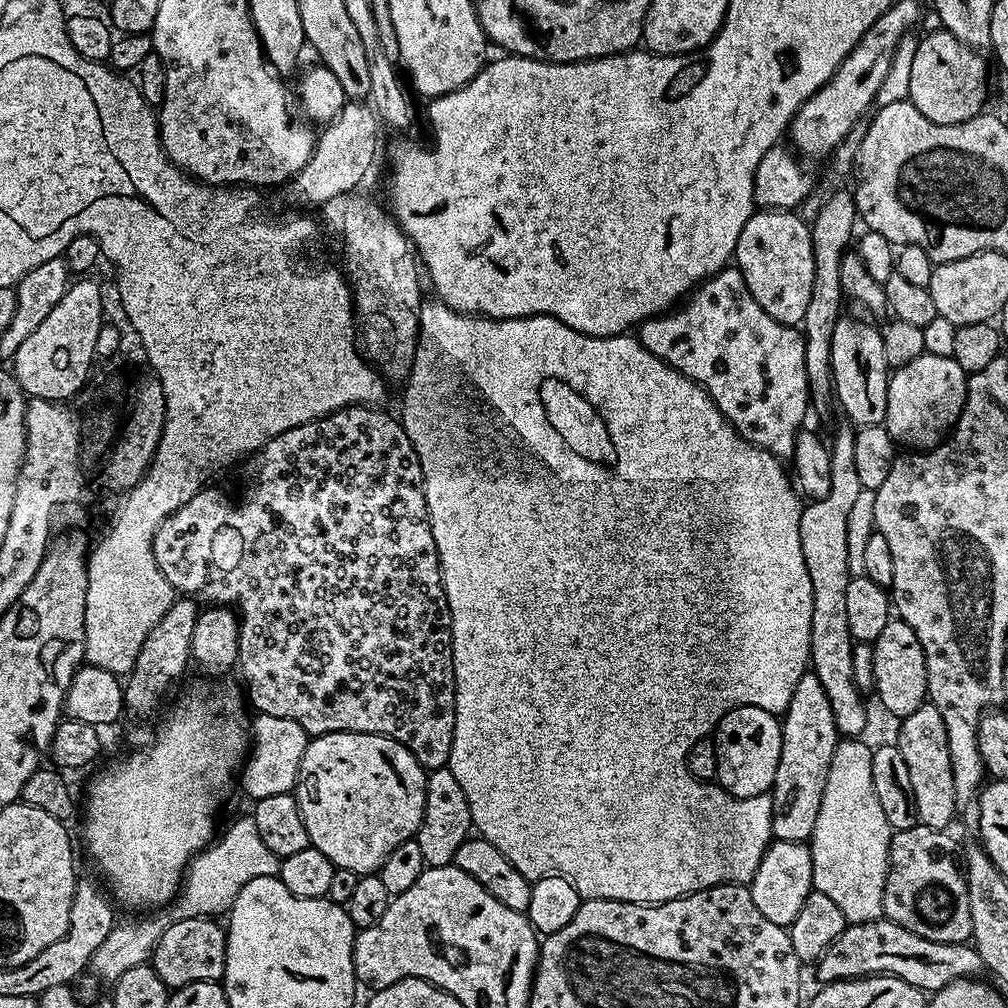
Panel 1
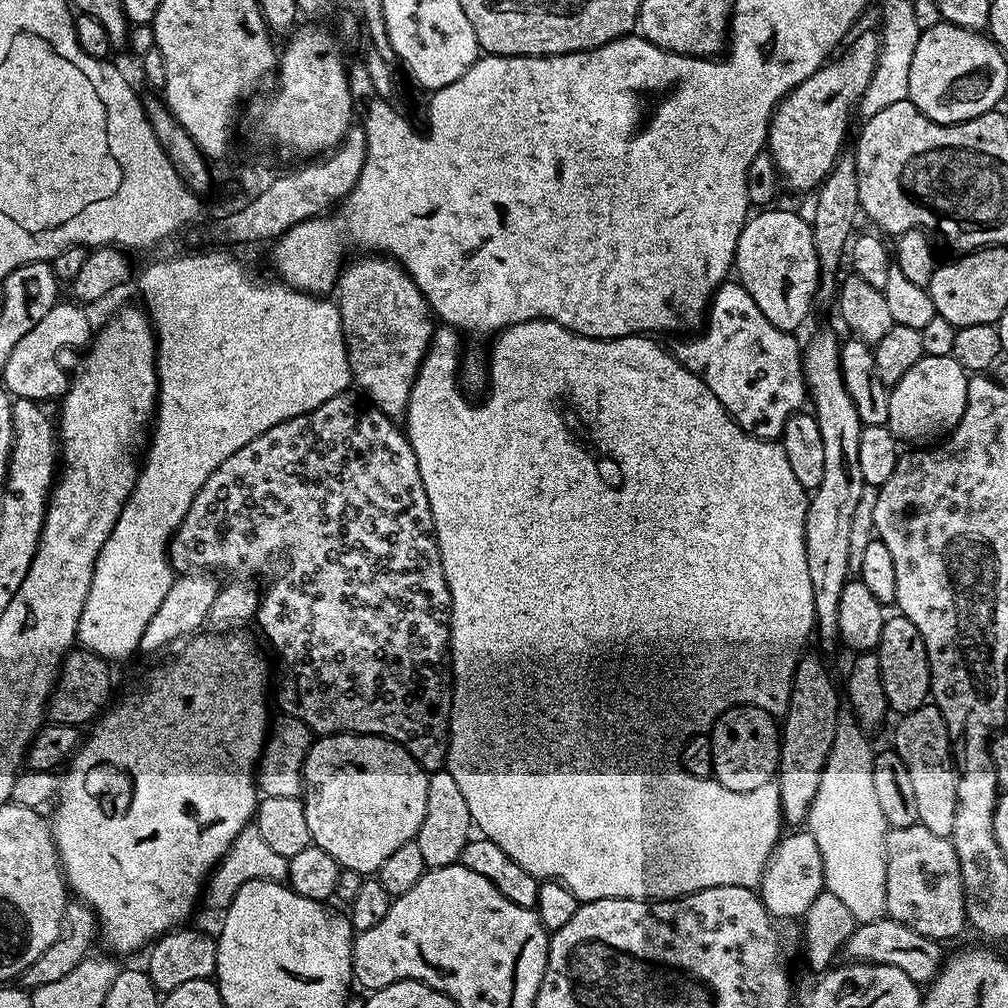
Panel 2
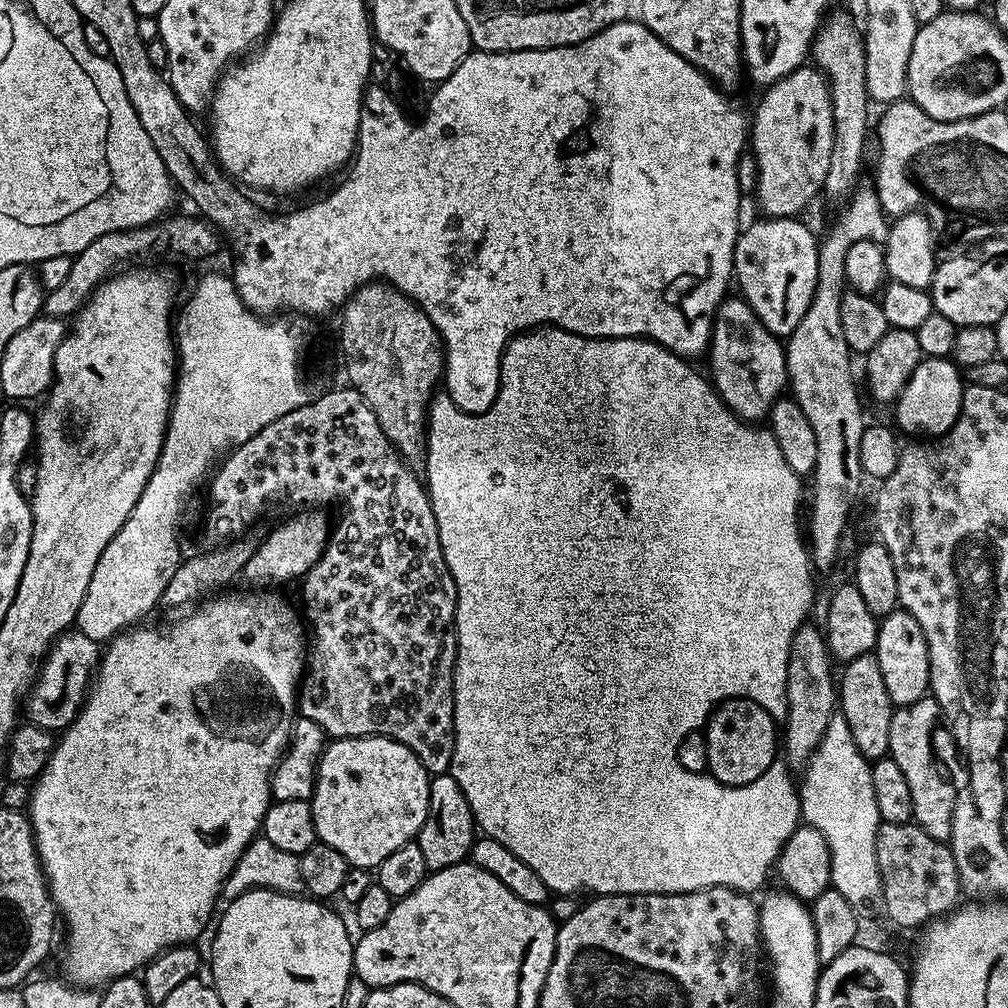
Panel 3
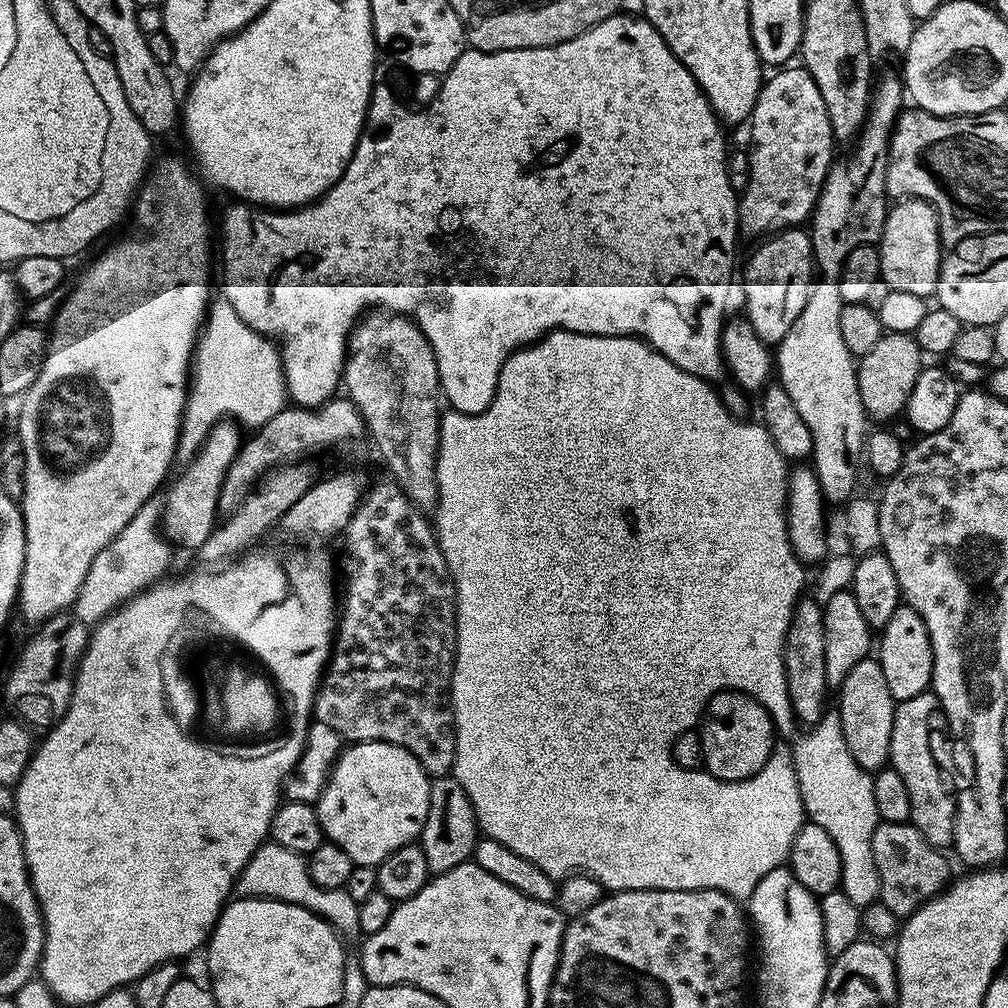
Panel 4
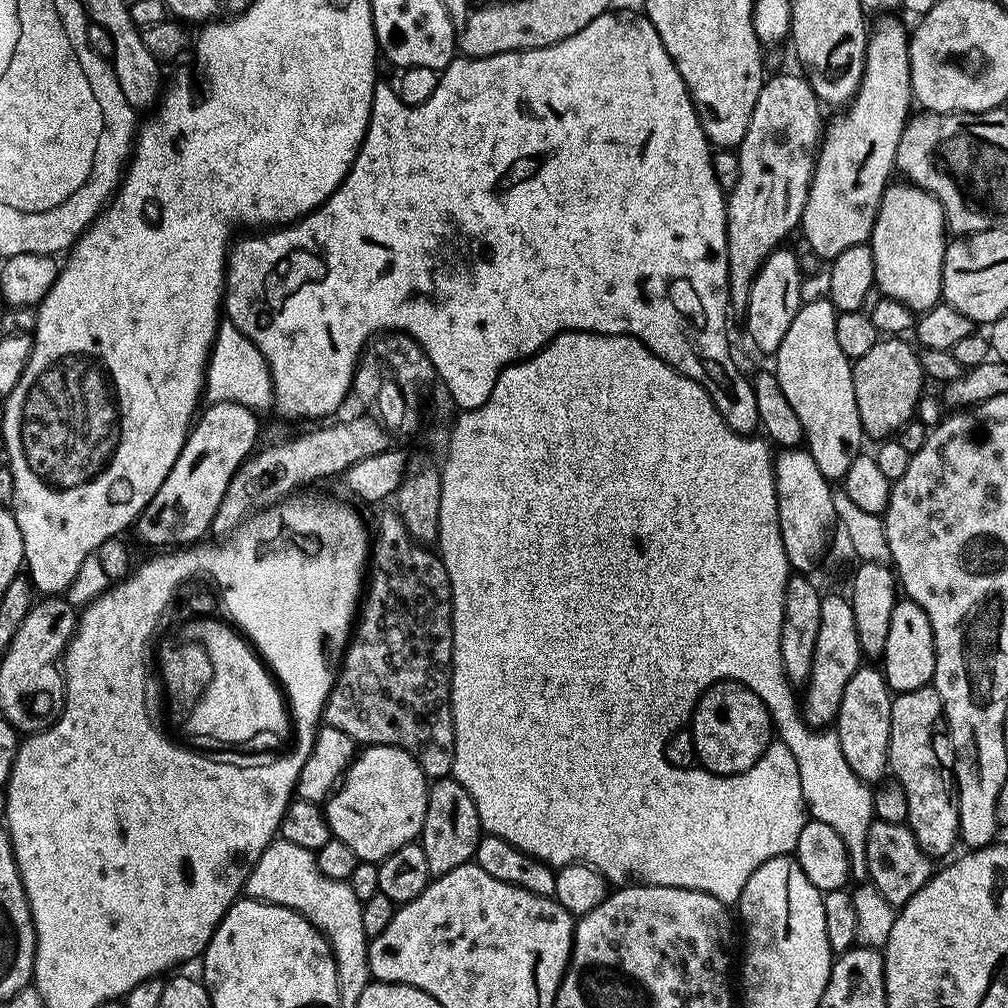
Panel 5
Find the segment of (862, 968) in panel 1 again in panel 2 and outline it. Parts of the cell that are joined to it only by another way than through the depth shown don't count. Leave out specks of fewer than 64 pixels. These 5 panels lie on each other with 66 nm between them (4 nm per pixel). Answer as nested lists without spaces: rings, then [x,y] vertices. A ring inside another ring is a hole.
[[[885,916],[872,923],[859,923],[854,934],[847,940],[844,952],[854,962],[896,966],[912,981],[917,984],[926,984],[935,979],[940,969],[944,958],[941,948],[942,946],[937,941],[922,936],[912,928]]]

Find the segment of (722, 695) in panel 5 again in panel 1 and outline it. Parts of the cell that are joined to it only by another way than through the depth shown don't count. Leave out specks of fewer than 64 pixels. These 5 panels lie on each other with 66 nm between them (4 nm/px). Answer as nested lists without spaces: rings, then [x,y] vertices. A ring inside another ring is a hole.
[[[738,706],[716,723],[714,739],[719,787],[738,798],[762,796],[771,789],[778,770],[778,758],[782,754],[782,724],[773,713],[758,706]]]

